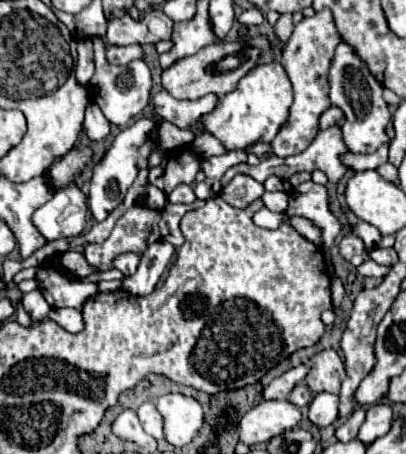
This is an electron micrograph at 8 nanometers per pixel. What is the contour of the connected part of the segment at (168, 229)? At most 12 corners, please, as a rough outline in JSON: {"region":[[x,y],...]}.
{"region":[[204,202],[166,204],[162,210],[160,232],[172,246],[182,246],[180,218]]}

